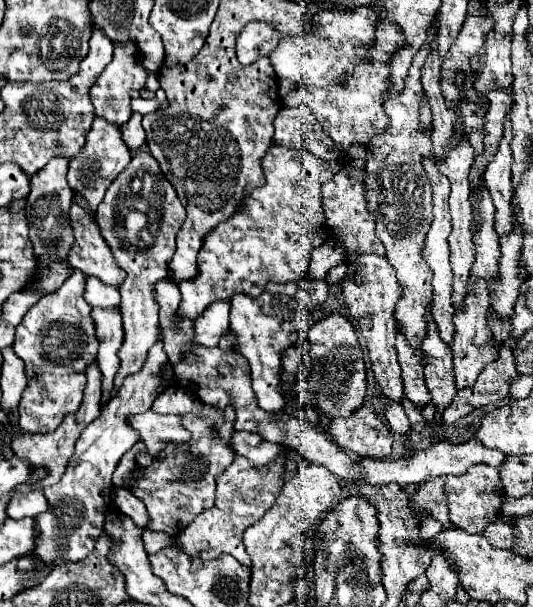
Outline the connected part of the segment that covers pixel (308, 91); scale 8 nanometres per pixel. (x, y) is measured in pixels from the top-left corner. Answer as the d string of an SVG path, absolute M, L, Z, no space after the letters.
M374 60L372 64L358 64L352 74L344 76L342 84L328 86L328 88L314 88L301 85L296 92L291 92L284 98L284 104L291 107L291 100L304 102L318 118L326 134L336 142L340 152L344 154L352 142L368 144L372 136L386 130L389 118L386 112L378 106L382 104L382 90L390 88L390 74L386 60Z

